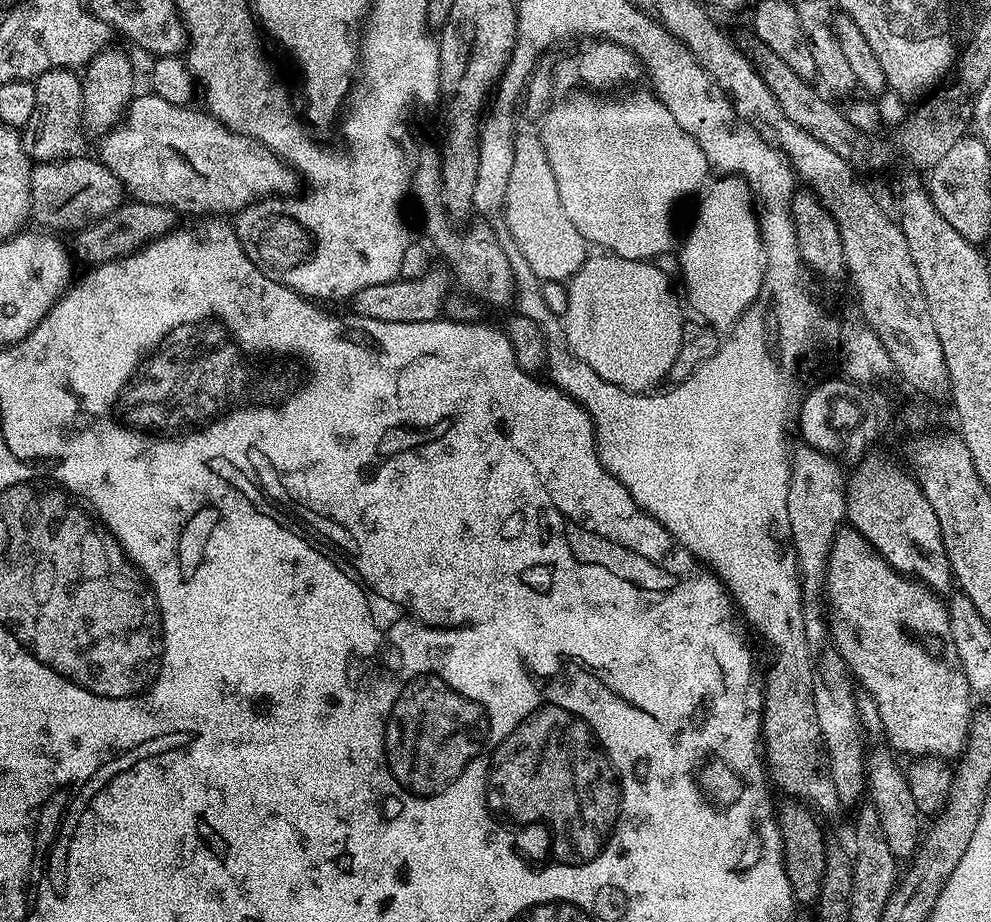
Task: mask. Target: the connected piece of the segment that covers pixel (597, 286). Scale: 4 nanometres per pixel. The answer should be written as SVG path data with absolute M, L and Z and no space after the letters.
M598 252L589 255L566 284L568 305L562 323L570 350L604 381L637 394L653 391L654 386L665 381L684 347L680 304L669 278L656 266L651 261L624 259Z

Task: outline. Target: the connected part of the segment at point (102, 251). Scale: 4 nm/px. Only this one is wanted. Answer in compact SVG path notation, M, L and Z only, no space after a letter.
M124 202L108 216L79 229L71 237L73 240L70 252L77 261L80 259L84 266L95 266L111 260L120 260L123 256L134 254L151 240L157 240L159 236L164 236L165 233L172 231L177 220L177 213L170 208L154 206L153 204Z

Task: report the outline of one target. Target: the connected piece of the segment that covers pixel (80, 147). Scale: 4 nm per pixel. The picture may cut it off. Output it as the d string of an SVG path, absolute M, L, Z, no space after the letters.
M51 68L46 74L37 76L34 83L38 94L38 106L34 106L34 115L22 129L20 137L29 160L36 164L45 164L85 155L83 79L73 69Z

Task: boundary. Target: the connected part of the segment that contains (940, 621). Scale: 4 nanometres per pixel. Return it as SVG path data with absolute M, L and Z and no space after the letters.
M855 530L836 533L828 564L826 598L831 608L832 641L842 654L855 683L878 706L887 743L905 752L908 758L959 757L968 742L968 725L974 715L971 704L974 693L968 687L954 650L948 611L938 604L939 599L926 588L895 572Z

